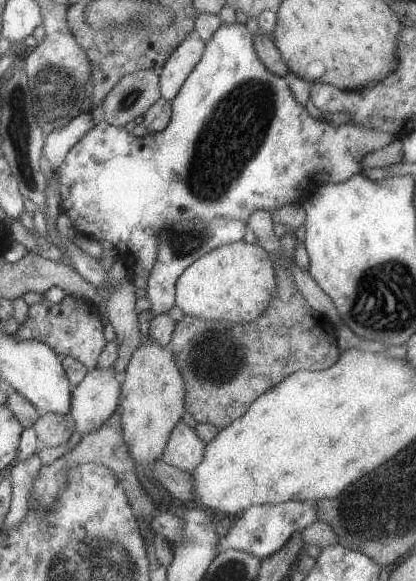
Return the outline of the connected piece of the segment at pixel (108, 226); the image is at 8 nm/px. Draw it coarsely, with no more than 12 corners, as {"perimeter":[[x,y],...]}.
{"perimeter":[[221,23],[160,132],[99,119],[56,169],[146,277],[158,231],[344,183],[395,137],[324,123]]}

